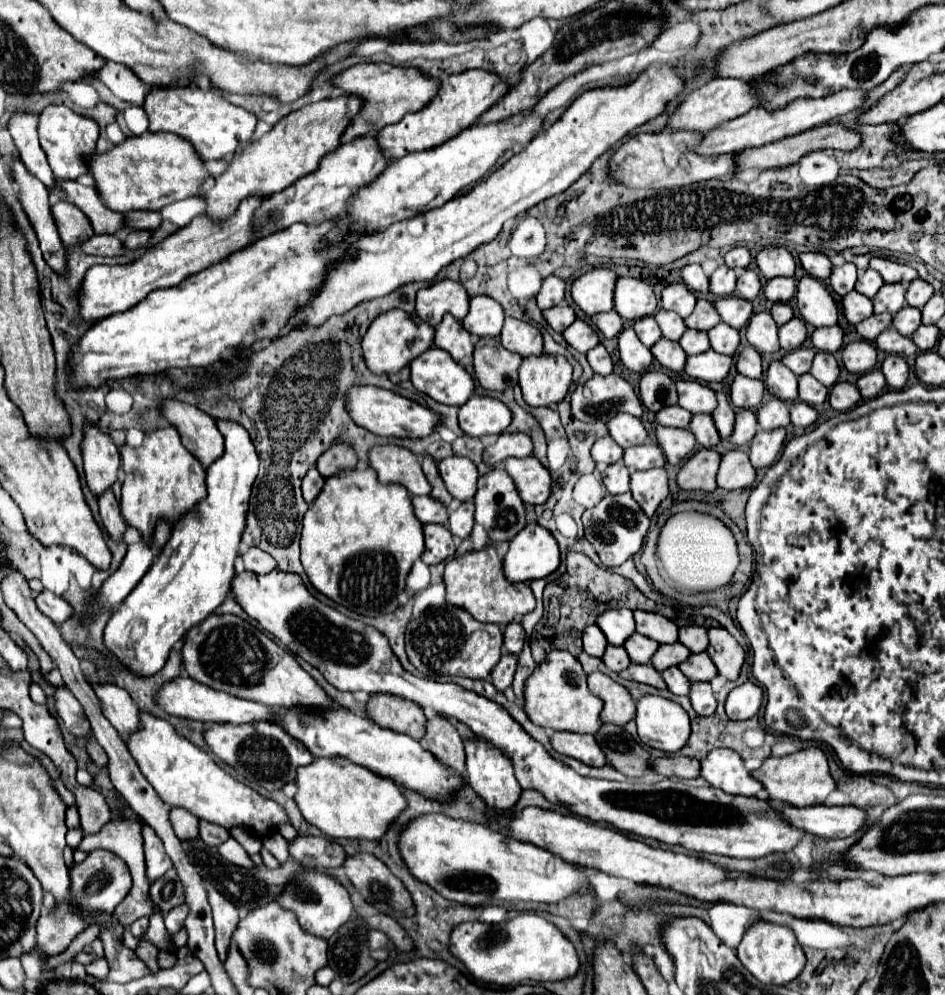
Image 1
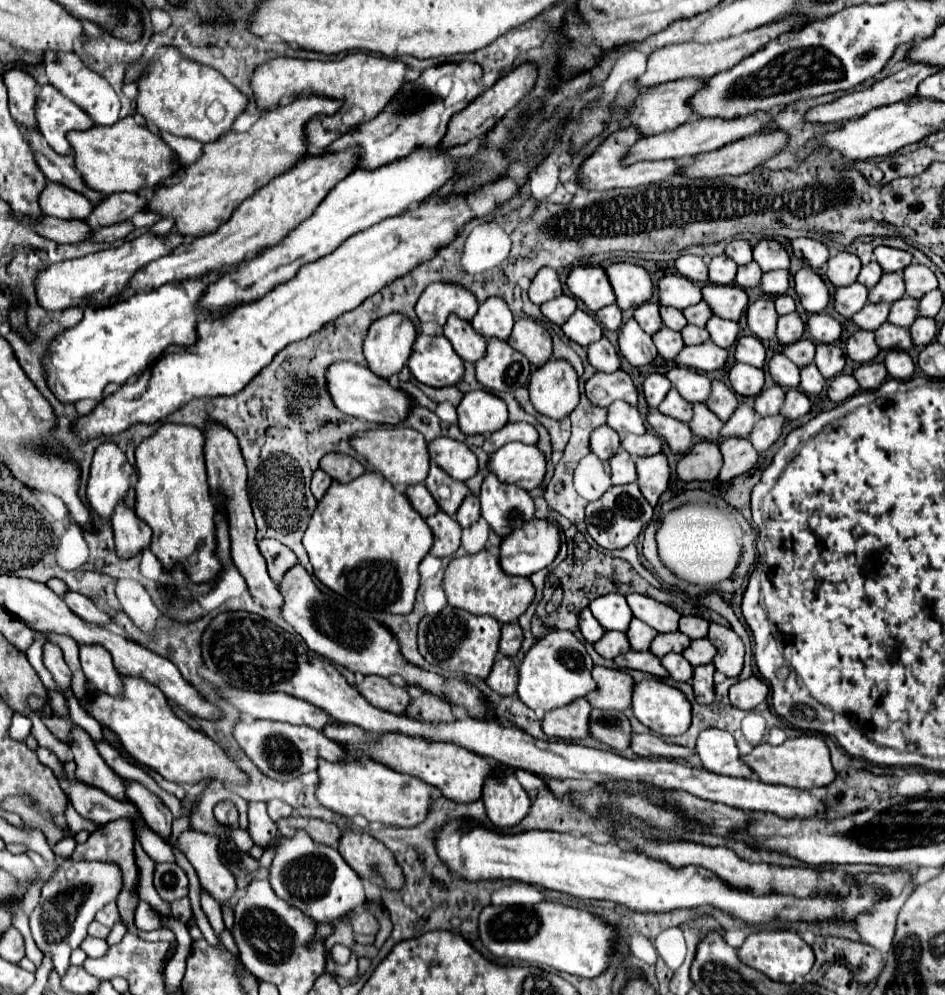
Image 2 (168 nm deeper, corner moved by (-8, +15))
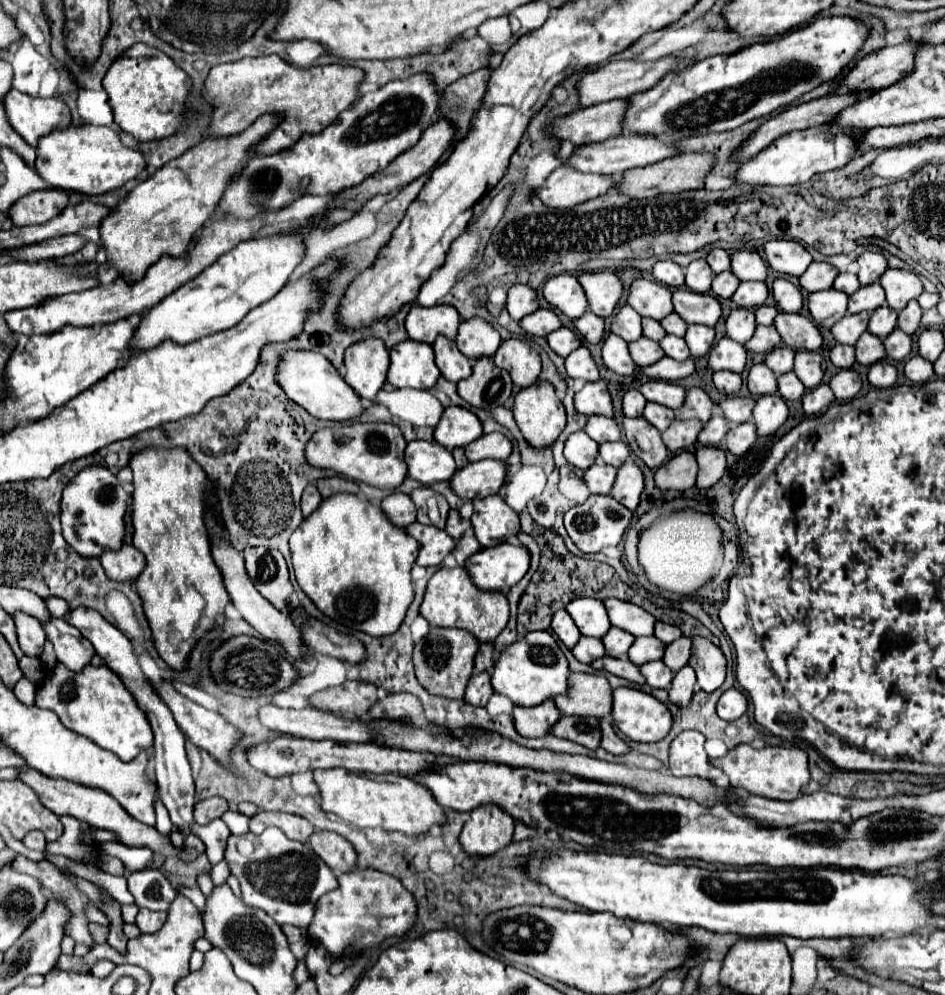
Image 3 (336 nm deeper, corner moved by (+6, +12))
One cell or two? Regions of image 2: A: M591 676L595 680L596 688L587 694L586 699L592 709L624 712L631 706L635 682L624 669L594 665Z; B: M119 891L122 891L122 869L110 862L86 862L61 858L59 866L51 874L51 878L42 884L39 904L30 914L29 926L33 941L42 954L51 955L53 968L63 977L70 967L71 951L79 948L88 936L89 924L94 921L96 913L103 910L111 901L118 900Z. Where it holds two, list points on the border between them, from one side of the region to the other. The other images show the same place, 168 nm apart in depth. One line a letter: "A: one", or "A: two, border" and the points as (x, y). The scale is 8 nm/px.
A: one
B: one

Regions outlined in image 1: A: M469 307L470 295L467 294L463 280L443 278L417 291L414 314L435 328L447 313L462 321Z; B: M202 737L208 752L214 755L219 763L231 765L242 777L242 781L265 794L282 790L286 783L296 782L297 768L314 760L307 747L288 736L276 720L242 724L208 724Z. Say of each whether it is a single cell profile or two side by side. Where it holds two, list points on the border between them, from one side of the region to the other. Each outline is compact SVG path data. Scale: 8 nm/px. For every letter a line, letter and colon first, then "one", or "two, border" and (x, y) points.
A: one
B: one

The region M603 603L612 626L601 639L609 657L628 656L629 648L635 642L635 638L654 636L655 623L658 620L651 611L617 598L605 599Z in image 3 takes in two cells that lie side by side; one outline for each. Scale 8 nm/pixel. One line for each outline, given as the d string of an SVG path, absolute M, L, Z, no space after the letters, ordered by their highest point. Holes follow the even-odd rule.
M617 598L603 600L609 614L612 627L619 627L630 635L637 637L654 636L655 623L657 618L651 611L641 606Z
M611 627L609 632L603 636L601 642L609 657L620 658L628 656L629 648L635 642L635 638L634 635L630 635L619 627Z

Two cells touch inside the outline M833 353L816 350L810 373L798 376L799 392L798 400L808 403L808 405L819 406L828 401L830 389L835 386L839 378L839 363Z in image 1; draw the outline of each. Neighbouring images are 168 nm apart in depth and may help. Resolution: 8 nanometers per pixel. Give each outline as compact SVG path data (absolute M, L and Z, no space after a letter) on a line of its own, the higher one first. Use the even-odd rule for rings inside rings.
M816 350L810 371L811 375L815 376L815 379L823 383L824 387L828 387L828 389L835 386L840 375L840 365L833 355L833 353Z
M811 372L798 376L798 384L798 400L816 407L828 401L830 389L815 379Z

